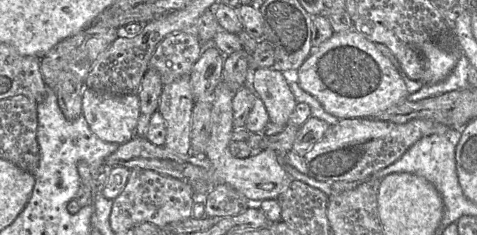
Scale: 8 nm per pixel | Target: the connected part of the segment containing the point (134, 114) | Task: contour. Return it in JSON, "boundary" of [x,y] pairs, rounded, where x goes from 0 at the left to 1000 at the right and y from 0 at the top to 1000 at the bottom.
{"boundary":[[[178,366],[172,485],[208,591],[258,613],[283,579],[294,494],[291,413],[210,391]]]}

